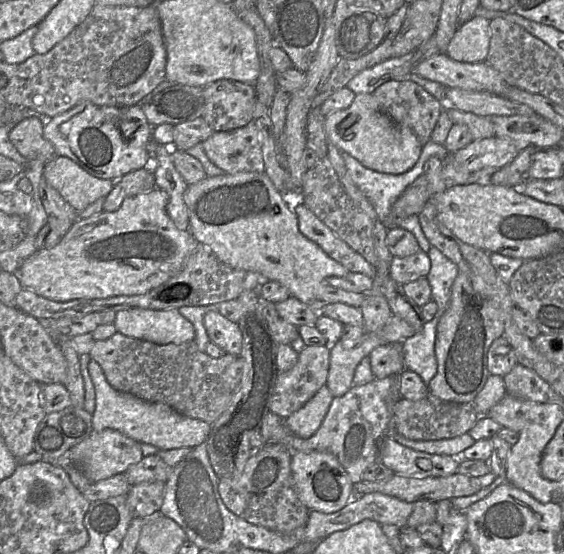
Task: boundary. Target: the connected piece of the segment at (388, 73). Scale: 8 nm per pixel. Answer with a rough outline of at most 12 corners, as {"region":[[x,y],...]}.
{"region":[[434,33],[403,56],[361,71],[348,82],[355,94],[372,94],[386,82],[411,80],[444,103],[447,88],[413,72],[441,51]]}

